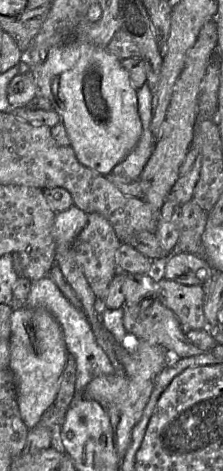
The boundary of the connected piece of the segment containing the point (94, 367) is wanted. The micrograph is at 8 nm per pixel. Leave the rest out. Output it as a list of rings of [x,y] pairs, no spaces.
[[[49,276],[31,282],[31,289],[24,306],[28,308],[43,308],[59,323],[67,351],[72,354],[76,362],[76,392],[83,390],[98,376],[115,374],[112,362],[106,352],[96,342],[91,325],[83,312],[67,300]]]

